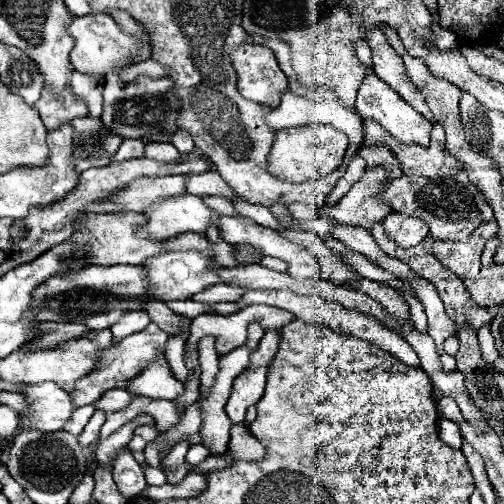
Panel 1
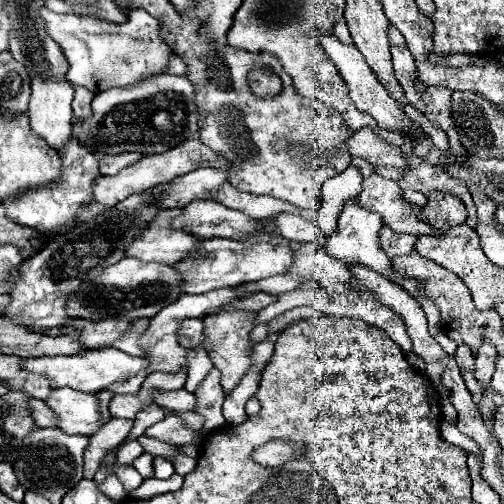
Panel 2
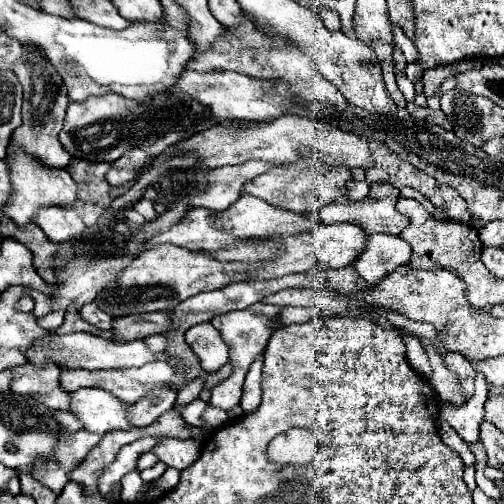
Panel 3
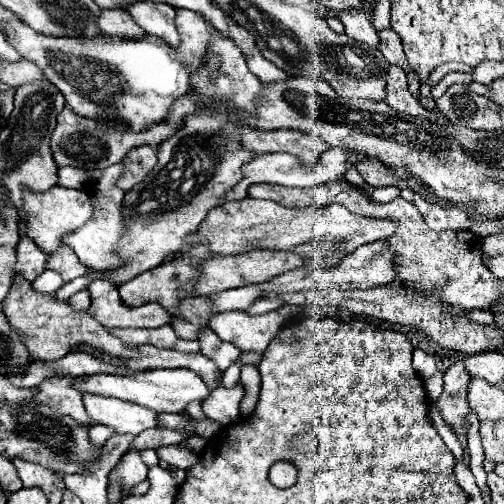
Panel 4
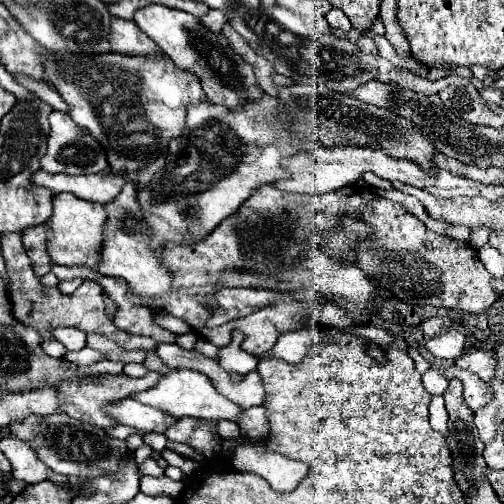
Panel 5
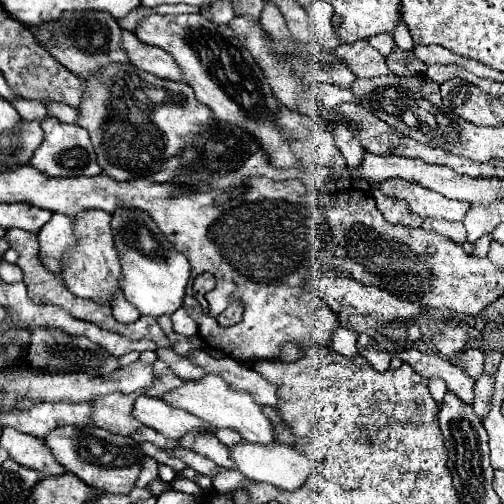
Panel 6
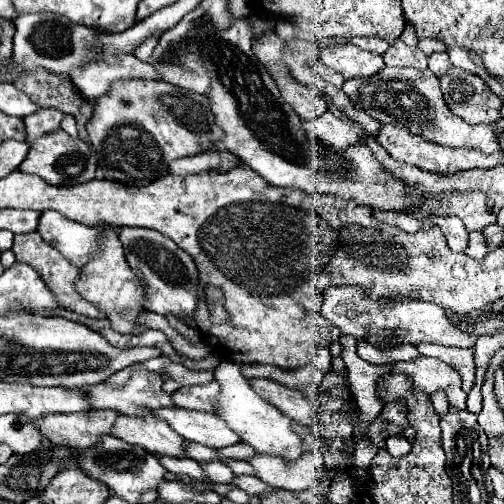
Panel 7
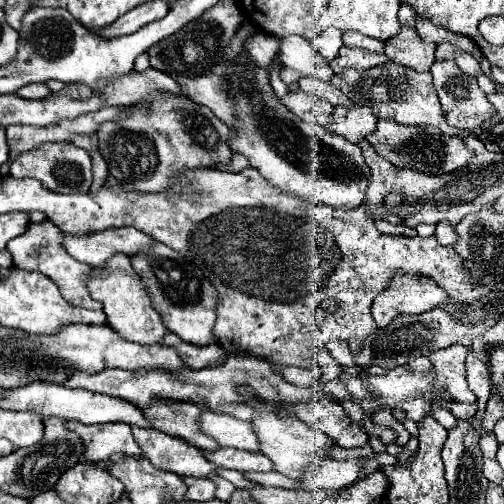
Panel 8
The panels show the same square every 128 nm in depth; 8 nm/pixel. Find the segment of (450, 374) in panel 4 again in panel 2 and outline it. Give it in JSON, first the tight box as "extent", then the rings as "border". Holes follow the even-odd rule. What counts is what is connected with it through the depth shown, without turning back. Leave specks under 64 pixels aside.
{"extent":[454,346,480,394],"border":[[[458,346],[454,358],[458,362],[458,368],[462,372],[462,378],[464,378],[466,386],[468,386],[468,390],[474,392],[474,394],[478,394],[480,392],[480,386],[474,380],[474,358],[472,358],[472,352],[466,346]]]}

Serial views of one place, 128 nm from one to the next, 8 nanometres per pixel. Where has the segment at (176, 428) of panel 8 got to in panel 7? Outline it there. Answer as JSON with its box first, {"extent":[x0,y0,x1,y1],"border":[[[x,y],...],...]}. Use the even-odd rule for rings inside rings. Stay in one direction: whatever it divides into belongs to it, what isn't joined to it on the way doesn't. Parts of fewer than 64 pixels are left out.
{"extent":[86,366,176,416],"border":[[[140,366],[134,368],[134,374],[124,388],[96,384],[88,386],[86,392],[92,396],[96,408],[112,408],[128,416],[146,416],[146,412],[176,406],[170,394],[164,392],[162,378],[156,372],[146,372]]]}

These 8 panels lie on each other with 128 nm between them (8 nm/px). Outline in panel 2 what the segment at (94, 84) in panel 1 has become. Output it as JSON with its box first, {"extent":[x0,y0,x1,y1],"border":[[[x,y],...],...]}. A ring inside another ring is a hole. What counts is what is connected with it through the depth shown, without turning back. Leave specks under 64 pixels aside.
{"extent":[72,88,94,118],"border":[[[74,88],[74,100],[72,100],[72,110],[74,110],[74,118],[86,118],[90,116],[90,102],[94,94],[88,92],[86,88]]]}

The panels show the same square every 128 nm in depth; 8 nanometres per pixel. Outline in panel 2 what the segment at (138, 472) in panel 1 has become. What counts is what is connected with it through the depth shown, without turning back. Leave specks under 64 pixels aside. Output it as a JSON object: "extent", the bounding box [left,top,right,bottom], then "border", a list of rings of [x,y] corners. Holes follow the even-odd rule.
{"extent":[116,466,142,492],"border":[[[124,466],[124,468],[120,468],[118,472],[116,472],[116,476],[120,478],[120,482],[124,484],[124,488],[126,488],[126,492],[130,492],[130,490],[134,490],[134,488],[138,488],[140,484],[142,484],[142,476],[132,468],[132,466]]]}

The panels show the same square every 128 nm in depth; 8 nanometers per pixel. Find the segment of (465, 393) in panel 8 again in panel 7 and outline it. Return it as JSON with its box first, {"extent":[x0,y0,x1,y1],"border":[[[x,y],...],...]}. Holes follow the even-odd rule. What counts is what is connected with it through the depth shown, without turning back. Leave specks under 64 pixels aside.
{"extent":[416,344,474,392],"border":[[[418,344],[416,346],[420,350],[422,356],[432,356],[438,358],[442,362],[446,362],[448,366],[456,368],[456,372],[462,376],[462,388],[464,392],[472,390],[474,384],[474,350],[468,348],[446,348],[446,346],[438,346],[438,344]]]}

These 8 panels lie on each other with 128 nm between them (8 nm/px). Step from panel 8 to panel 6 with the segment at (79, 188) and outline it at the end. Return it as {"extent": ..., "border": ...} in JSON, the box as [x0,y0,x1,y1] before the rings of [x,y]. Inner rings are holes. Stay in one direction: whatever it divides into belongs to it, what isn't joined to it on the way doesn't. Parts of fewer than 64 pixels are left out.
{"extent":[30,118,102,178],"border":[[[48,118],[42,124],[44,140],[36,148],[36,154],[30,160],[30,166],[44,172],[46,176],[54,178],[72,178],[72,176],[96,176],[102,172],[102,168],[96,162],[96,154],[92,148],[92,142],[88,138],[88,132],[80,126],[68,126],[58,122],[56,118]]]}

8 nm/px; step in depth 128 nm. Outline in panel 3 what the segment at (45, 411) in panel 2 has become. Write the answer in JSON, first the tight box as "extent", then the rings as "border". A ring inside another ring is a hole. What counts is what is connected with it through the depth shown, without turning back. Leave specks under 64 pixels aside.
{"extent":[54,412,84,432],"border":[[[56,412],[54,414],[56,416],[56,420],[60,420],[60,424],[64,426],[64,428],[68,428],[70,432],[78,432],[80,428],[84,428],[84,426],[80,426],[80,420],[76,420],[76,416],[72,416],[72,412]]]}

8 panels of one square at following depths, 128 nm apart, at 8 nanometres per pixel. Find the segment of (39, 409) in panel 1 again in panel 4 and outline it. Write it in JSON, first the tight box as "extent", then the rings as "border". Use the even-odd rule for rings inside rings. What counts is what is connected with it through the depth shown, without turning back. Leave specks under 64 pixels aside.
{"extent":[84,394,158,436],"border":[[[86,394],[84,406],[86,406],[86,412],[90,414],[92,420],[114,428],[116,434],[138,436],[140,432],[158,426],[156,412],[152,412],[150,408],[144,408],[144,406],[132,404],[132,402],[118,400],[118,398]]]}

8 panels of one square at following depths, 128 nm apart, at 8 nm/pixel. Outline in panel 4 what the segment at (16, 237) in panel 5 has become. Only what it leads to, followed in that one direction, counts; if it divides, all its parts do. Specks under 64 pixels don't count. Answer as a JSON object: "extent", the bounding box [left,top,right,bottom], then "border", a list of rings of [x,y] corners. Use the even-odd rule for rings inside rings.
{"extent":[4,276,140,360],"border":[[[16,276],[18,280],[12,284],[6,300],[4,300],[4,312],[8,316],[8,322],[24,332],[24,344],[28,352],[32,352],[34,360],[58,360],[68,354],[68,348],[72,344],[88,342],[98,346],[102,352],[108,352],[112,356],[120,358],[132,358],[138,360],[140,352],[136,346],[124,344],[120,338],[110,334],[108,328],[104,328],[90,312],[86,310],[74,310],[68,302],[58,300],[50,294],[40,294],[32,288],[28,280],[22,276]]]}

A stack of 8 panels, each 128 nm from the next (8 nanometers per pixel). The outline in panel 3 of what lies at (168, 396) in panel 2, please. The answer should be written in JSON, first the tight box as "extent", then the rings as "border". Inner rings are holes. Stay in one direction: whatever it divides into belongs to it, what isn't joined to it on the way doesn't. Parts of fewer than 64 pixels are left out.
{"extent":[180,400,208,432],"border":[[[194,400],[194,402],[186,404],[186,406],[180,410],[180,414],[182,414],[182,418],[186,420],[188,426],[194,426],[194,428],[200,428],[200,430],[208,432],[208,428],[204,426],[204,418],[202,418],[204,410],[206,410],[206,402],[204,402],[204,400]]]}

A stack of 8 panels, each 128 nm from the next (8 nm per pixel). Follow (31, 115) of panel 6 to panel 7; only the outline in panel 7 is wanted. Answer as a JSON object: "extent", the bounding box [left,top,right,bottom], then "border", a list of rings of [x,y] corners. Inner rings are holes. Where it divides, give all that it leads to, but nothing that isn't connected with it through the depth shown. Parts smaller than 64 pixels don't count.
{"extent":[24,108,66,144],"border":[[[56,108],[40,110],[40,112],[32,114],[32,116],[28,116],[24,120],[24,126],[26,126],[26,144],[32,144],[32,140],[36,140],[36,138],[60,130],[60,122],[62,122],[64,116],[66,114],[56,110]]]}

